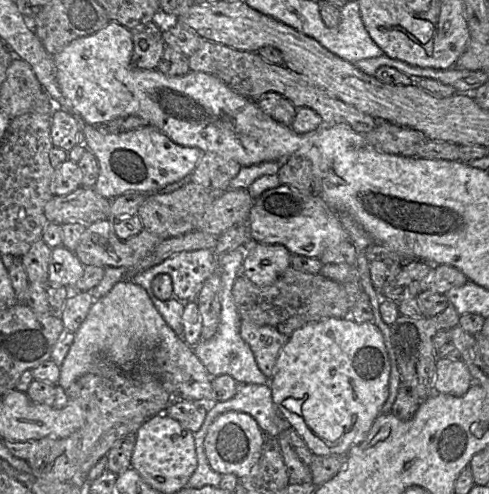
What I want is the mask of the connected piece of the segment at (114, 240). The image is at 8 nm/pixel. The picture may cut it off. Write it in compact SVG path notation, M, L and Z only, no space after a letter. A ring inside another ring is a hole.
M111 219L87 225L74 253L84 266L132 268L143 259L162 239L143 229L137 235L121 240L115 234Z

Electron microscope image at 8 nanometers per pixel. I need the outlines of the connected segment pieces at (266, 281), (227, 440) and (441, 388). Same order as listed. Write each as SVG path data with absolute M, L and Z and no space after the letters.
M251 242L243 250L245 255L241 274L259 287L274 284L291 266L291 253L284 245Z
M229 411L219 415L209 426L204 449L211 468L223 475L234 474L238 478L248 475L258 462L265 437L253 417L246 413Z
M437 359L433 386L436 393L463 396L472 384L472 376L462 360Z

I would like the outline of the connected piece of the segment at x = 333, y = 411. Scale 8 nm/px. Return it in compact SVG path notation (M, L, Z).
M326 318L295 330L289 337L277 358L275 373L269 381L272 400L288 421L290 428L303 439L314 456L346 455L351 447L363 442L381 413L382 406L389 396L390 362L381 330L373 321L357 323L352 318Z

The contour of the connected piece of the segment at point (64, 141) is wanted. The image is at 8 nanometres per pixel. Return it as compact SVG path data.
M55 109L51 116L50 135L54 147L69 152L77 143L84 144L82 123L65 109Z

